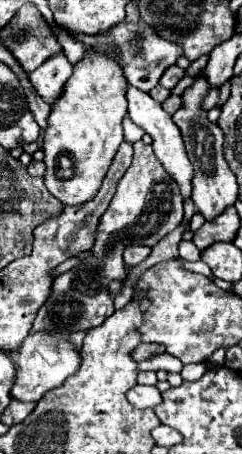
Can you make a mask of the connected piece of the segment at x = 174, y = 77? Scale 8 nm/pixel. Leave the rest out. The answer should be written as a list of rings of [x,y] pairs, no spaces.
[[[172,66],[172,68],[168,68],[168,70],[164,72],[164,76],[160,78],[160,84],[162,84],[164,88],[172,90],[172,88],[178,84],[178,80],[180,80],[180,78],[184,78],[184,76],[186,76],[186,72],[184,72],[182,68]]]

